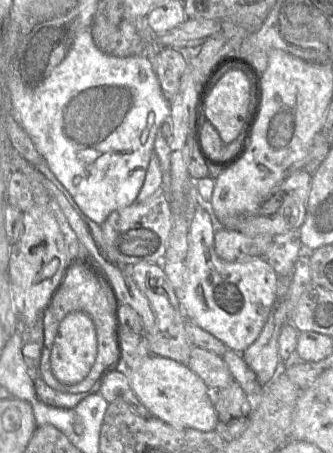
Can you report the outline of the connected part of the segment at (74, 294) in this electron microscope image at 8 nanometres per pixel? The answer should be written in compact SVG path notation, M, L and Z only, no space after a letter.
M74 267L68 272L64 283L54 293L48 307L51 308L52 313L60 322L71 312L82 311L87 313L95 325L98 350L96 361L87 377L77 384L68 386L63 385L57 380L51 367L51 354L49 352L43 352L42 348L41 375L44 381L55 390L70 393L88 392L109 368L116 365L119 359L119 330L115 317L116 300L108 288L100 286L96 280L87 275L84 269Z

